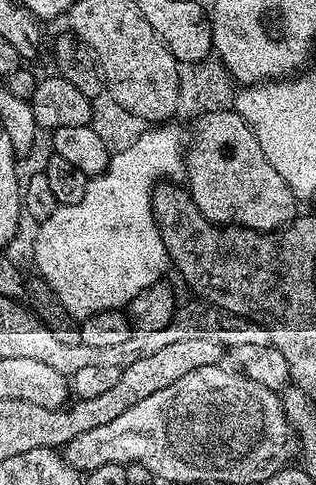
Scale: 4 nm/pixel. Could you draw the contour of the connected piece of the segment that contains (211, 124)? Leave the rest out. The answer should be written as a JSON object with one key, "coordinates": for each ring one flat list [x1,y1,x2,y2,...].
{"coordinates":[[233,109,205,111,188,131,185,182,194,203,208,221,216,225,247,227,253,231,277,231,293,223,296,200,292,189,268,165,260,141]]}

